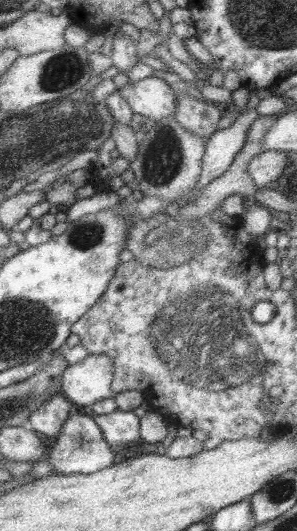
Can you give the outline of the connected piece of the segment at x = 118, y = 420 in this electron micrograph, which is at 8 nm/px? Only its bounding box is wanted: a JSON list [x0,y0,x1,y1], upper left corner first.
[92,410,139,445]

